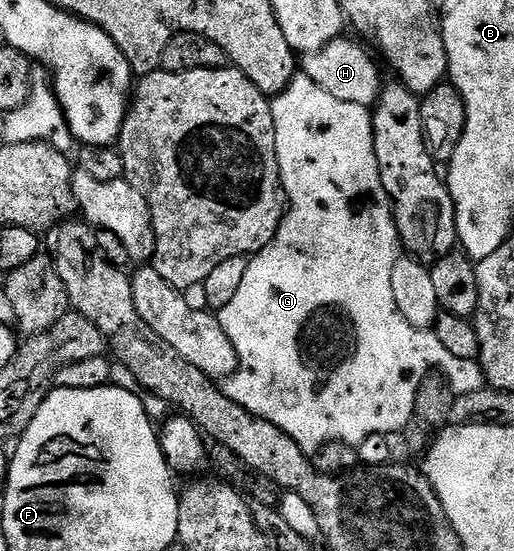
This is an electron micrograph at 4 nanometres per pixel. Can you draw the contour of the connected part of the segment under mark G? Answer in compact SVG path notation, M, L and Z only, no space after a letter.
M297 75L289 82L286 89L271 101L271 114L275 124L279 183L283 187L287 206L275 237L248 260L245 279L241 279L241 287L237 287L237 295L233 295L233 299L229 299L229 303L225 303L225 307L217 313L218 323L223 328L229 343L235 348L239 360L239 368L225 381L227 397L255 417L260 417L271 423L273 427L285 431L285 435L292 437L304 453L311 455L336 443L358 447L371 435L394 435L393 433L399 432L402 434L411 421L417 391L425 378L432 376L433 371L438 371L449 378L452 394L458 395L484 388L483 369L478 361L457 359L457 355L449 355L449 351L445 351L445 346L441 344L441 339L437 339L435 332L431 329L418 329L405 323L405 315L397 311L397 302L393 299L393 263L397 263L401 255L401 238L395 226L391 202L388 201L387 192L381 183L375 154L375 126L372 110L365 105L345 103L344 100L329 95L329 91L313 83L313 79Z

